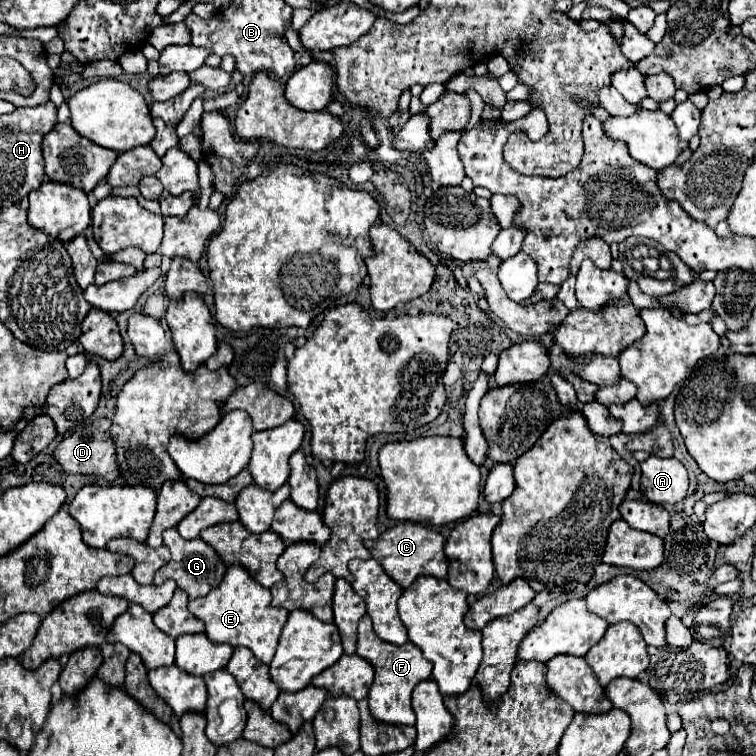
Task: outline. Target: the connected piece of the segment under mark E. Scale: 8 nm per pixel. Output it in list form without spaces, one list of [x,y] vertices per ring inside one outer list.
[[[240,564],[228,566],[220,586],[210,590],[204,598],[190,600],[188,610],[206,624],[206,636],[212,642],[226,642],[234,648],[246,646],[264,664],[270,664],[280,632],[288,618],[288,612],[284,608],[272,606],[270,590],[260,586]]]

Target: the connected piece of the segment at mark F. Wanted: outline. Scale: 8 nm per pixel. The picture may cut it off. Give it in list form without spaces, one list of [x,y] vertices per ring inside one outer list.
[[[368,614],[358,624],[358,648],[356,648],[356,654],[366,658],[376,670],[374,684],[372,684],[370,694],[368,694],[368,704],[370,704],[372,716],[376,720],[384,722],[384,724],[414,726],[416,716],[414,716],[414,710],[410,706],[410,696],[412,696],[412,690],[414,690],[414,686],[418,682],[430,678],[432,662],[428,662],[420,654],[420,648],[414,646],[412,642],[406,642],[404,646],[396,646],[396,644],[380,640],[376,636],[374,628],[372,628],[372,620],[370,620]]]

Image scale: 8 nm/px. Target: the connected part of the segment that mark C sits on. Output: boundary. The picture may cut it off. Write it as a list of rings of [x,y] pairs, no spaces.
[[[398,522],[396,526],[380,534],[376,542],[372,542],[370,552],[372,552],[372,558],[376,558],[384,566],[390,578],[394,578],[402,588],[408,588],[422,574],[430,574],[434,578],[446,578],[448,560],[444,554],[444,542],[446,538],[428,526],[412,524],[412,522]]]

